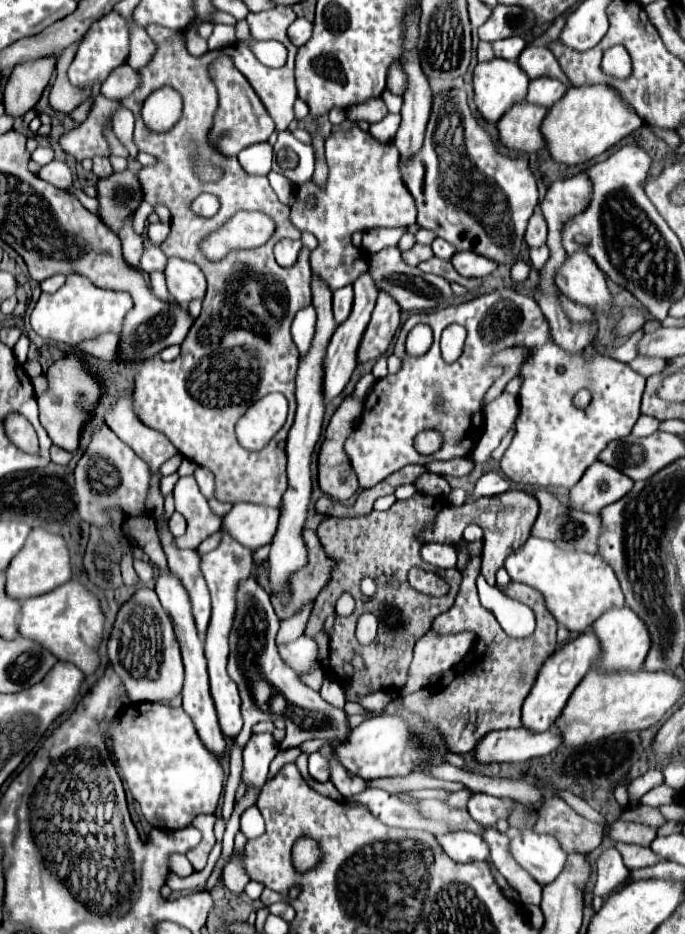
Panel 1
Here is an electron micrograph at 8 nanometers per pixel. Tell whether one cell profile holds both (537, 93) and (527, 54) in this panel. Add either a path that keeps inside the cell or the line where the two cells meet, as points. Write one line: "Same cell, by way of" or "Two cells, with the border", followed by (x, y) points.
Two cells, with the border (531, 81), (535, 80), (536, 78), (548, 77), (562, 81), (562, 84), (565, 84), (567, 87)

